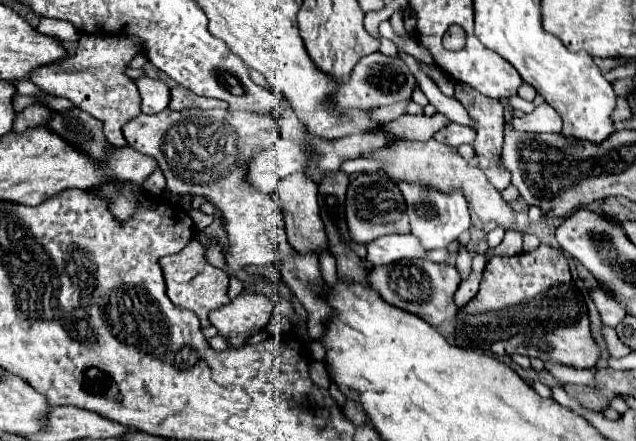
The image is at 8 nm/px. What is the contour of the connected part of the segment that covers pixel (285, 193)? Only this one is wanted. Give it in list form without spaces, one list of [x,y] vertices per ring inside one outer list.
[[[294,173],[278,183],[276,199],[284,213],[288,241],[296,249],[296,253],[322,255],[328,249],[328,241],[326,241],[326,233],[324,233],[324,225],[322,225],[320,209],[318,209],[318,185],[314,181],[306,181],[304,173]]]

